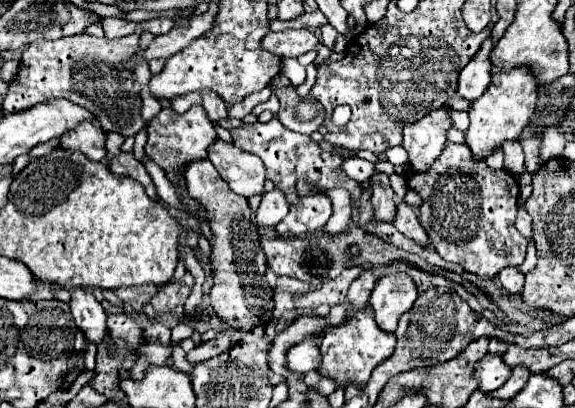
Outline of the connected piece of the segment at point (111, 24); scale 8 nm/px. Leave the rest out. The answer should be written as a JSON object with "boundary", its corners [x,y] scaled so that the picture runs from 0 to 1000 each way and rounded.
{"boundary":[[[183,47],[179,56],[179,76],[190,96],[203,96],[203,91],[214,91],[214,86],[224,86],[224,81],[235,81],[242,56],[231,56],[231,51],[217,51],[217,47]]]}

